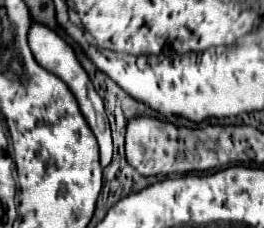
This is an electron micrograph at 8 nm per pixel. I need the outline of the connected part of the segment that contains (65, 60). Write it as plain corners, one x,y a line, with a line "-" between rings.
32,22
32,24
30,24
30,30
28,30
28,44
30,44
30,50
32,50
34,58
36,58
36,62
40,62
48,72
52,72
52,74
56,74
58,78
62,78
62,80
68,84
68,88
72,90
72,94
76,96
78,106
80,106
80,112
84,114
84,118
86,118
86,122
88,122
88,126
90,126
90,130
94,132
94,136
96,136
96,140
98,140
98,146
100,146
100,164
106,168
106,166
110,164
110,160
112,160
110,124
108,124
108,118
106,118
106,112
104,112
104,104
102,104
98,92
94,90
92,82
88,80
88,74
86,74
84,68
80,66
74,48
72,48
66,40
62,40
52,28
48,28
48,26
44,26
44,24
38,24
38,22

